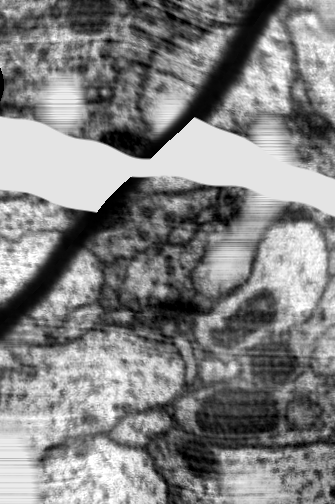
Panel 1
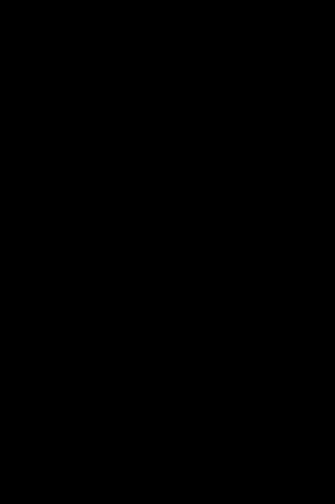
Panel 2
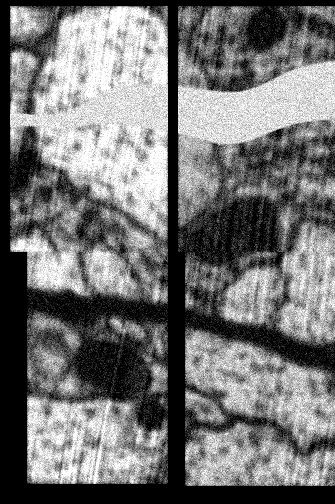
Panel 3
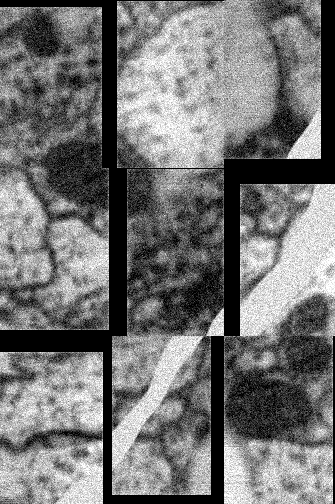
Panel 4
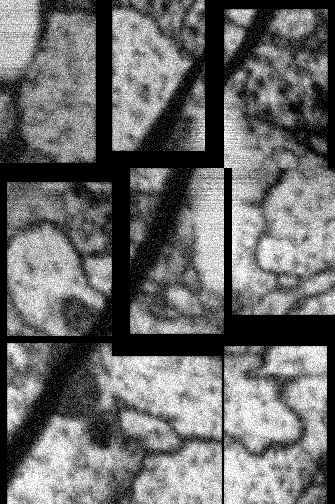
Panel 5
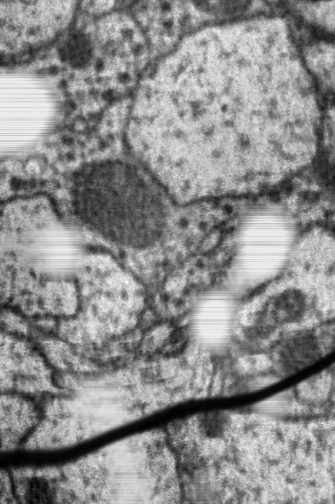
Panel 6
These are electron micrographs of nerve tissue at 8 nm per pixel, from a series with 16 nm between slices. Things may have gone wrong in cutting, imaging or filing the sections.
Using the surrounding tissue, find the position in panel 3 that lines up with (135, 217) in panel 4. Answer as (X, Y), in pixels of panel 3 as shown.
(206, 265)

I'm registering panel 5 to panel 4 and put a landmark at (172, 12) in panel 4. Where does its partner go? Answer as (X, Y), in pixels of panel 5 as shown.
(148, 15)

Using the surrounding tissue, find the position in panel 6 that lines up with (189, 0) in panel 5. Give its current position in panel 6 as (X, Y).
(140, 18)

